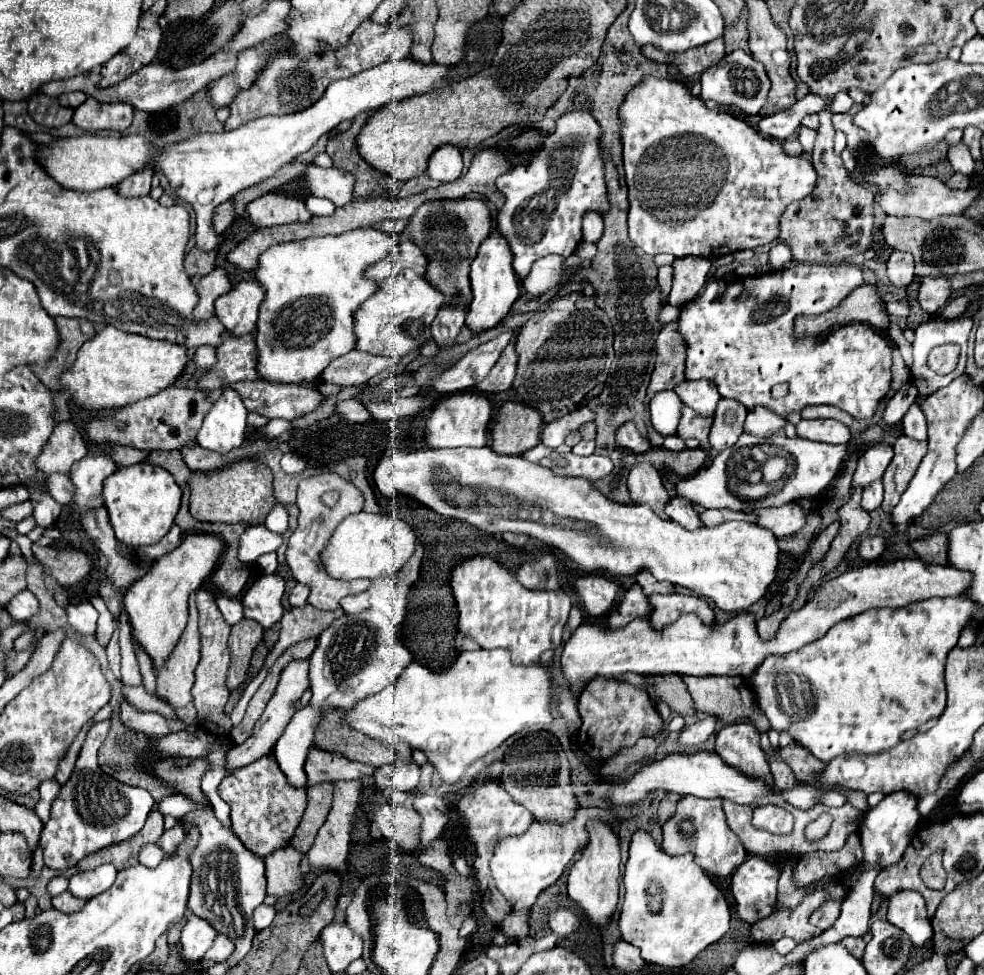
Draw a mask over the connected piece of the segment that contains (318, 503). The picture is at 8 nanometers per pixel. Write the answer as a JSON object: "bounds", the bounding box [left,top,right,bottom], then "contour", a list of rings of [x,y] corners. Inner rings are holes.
{"bounds":[286,473,370,611],"contour":[[[322,473],[322,475],[314,475],[314,477],[308,477],[308,479],[302,479],[302,483],[298,487],[296,505],[300,509],[300,517],[298,517],[298,527],[292,531],[292,535],[288,539],[286,563],[288,563],[294,579],[298,583],[304,583],[304,585],[310,587],[310,597],[308,597],[310,605],[314,605],[316,609],[324,609],[324,611],[338,609],[338,603],[340,603],[342,597],[366,591],[370,587],[370,581],[366,581],[366,579],[338,581],[334,577],[330,579],[326,569],[322,569],[322,561],[320,561],[318,553],[324,549],[330,533],[334,533],[334,529],[340,525],[342,519],[362,511],[364,497],[362,497],[362,493],[350,481],[342,479],[340,475],[336,475],[336,473]],[[326,491],[336,491],[338,493],[338,501],[332,507],[328,507],[322,501],[322,495]]]}

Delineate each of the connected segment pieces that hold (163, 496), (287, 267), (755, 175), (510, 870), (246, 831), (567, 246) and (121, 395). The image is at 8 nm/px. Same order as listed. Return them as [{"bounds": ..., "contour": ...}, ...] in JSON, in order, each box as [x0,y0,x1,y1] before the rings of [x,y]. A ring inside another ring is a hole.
[{"bounds":[102,463,182,547],"contour":[[[150,463],[116,469],[110,477],[106,477],[102,493],[116,539],[130,547],[158,543],[172,527],[182,499],[182,489],[176,485],[174,477],[166,469]]]},{"bounds":[256,227,398,383],"contour":[[[374,227],[356,229],[342,235],[324,235],[324,237],[280,243],[266,249],[256,269],[256,279],[266,287],[266,297],[260,305],[258,335],[256,335],[256,347],[260,353],[258,359],[260,377],[270,383],[314,381],[322,375],[322,371],[328,367],[332,359],[350,353],[356,347],[354,313],[378,289],[378,285],[372,279],[364,277],[364,271],[396,249],[398,249],[396,237],[392,233]]]},{"bounds":[620,77,818,257],"contour":[[[646,77],[636,89],[632,89],[626,97],[626,101],[620,107],[620,119],[622,119],[622,145],[624,145],[624,169],[626,169],[626,183],[628,183],[628,199],[630,199],[630,213],[628,213],[628,227],[630,227],[630,239],[636,243],[644,253],[658,255],[658,253],[672,253],[674,257],[720,257],[742,249],[756,249],[760,245],[772,243],[778,239],[778,219],[782,211],[792,203],[808,197],[814,187],[818,173],[806,157],[790,157],[784,153],[782,143],[774,141],[772,137],[764,137],[758,131],[754,131],[748,123],[742,119],[732,117],[726,111],[720,111],[718,107],[708,107],[702,99],[690,95],[690,91],[678,83],[678,81],[662,81],[656,77]]]},{"bounds":[490,807,618,935],"contour":[[[582,807],[578,809],[578,813],[574,815],[574,821],[570,821],[570,825],[546,825],[546,823],[534,823],[530,825],[530,829],[524,835],[518,837],[508,837],[504,841],[500,841],[496,845],[494,857],[490,861],[490,869],[492,869],[492,877],[496,879],[496,885],[500,889],[500,893],[506,897],[506,901],[512,907],[512,913],[522,917],[528,917],[528,933],[529,935],[529,914],[531,907],[536,903],[538,895],[548,889],[552,883],[556,883],[556,879],[564,873],[566,865],[572,861],[572,857],[576,855],[576,851],[584,849],[588,843],[588,821],[592,819],[600,819],[606,823],[616,823],[618,815],[614,809],[608,807]]]},{"bounds":[220,755,306,857],"contour":[[[266,755],[246,767],[230,771],[220,787],[220,797],[230,805],[232,831],[256,855],[266,857],[274,849],[286,847],[294,835],[306,809],[306,787],[294,787],[276,763],[274,755]]]},{"bounds":[496,107,610,279],"contour":[[[590,107],[570,109],[560,119],[556,119],[554,133],[550,133],[542,141],[542,147],[532,155],[532,159],[526,165],[516,165],[496,179],[496,187],[506,197],[504,205],[498,209],[496,229],[508,241],[508,247],[514,257],[512,267],[520,279],[524,279],[530,273],[530,267],[536,259],[546,255],[568,257],[576,251],[576,247],[582,243],[582,217],[586,211],[598,211],[602,215],[610,211],[600,139],[602,127],[592,117]]]},{"bounds":[62,325,188,411],"contour":[[[106,325],[94,339],[82,345],[72,371],[62,375],[62,385],[74,403],[86,411],[124,407],[176,383],[188,365],[186,351],[188,349],[178,343],[128,335]]]}]

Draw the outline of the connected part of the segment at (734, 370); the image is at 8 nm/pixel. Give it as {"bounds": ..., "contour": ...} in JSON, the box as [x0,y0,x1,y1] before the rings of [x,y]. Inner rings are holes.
{"bounds":[678,263,892,419],"contour":[[[798,263],[798,265],[790,265],[782,271],[772,271],[772,273],[764,273],[764,275],[756,275],[756,277],[748,277],[748,279],[738,279],[736,283],[724,283],[724,281],[712,281],[706,285],[706,289],[702,289],[702,293],[690,301],[690,305],[682,307],[682,313],[678,317],[680,323],[680,333],[682,337],[688,341],[688,359],[686,359],[686,379],[708,379],[712,383],[716,383],[718,391],[722,397],[730,397],[730,399],[738,399],[742,405],[746,405],[748,409],[752,409],[754,405],[762,403],[768,405],[770,409],[774,409],[778,415],[788,415],[792,411],[800,411],[802,407],[808,405],[834,405],[838,409],[844,409],[848,415],[852,415],[854,419],[870,419],[876,409],[878,403],[888,395],[890,391],[890,367],[892,367],[892,345],[886,345],[886,339],[876,331],[870,329],[870,325],[862,325],[862,323],[850,323],[850,325],[842,325],[842,329],[834,329],[830,333],[826,333],[824,339],[820,337],[804,337],[804,339],[794,339],[792,331],[794,331],[794,319],[800,315],[820,315],[826,311],[832,311],[842,297],[846,297],[846,293],[850,293],[850,289],[856,289],[858,285],[862,285],[862,269],[858,265],[808,265],[808,263]],[[776,383],[788,383],[790,391],[784,399],[774,399],[770,395],[770,389]]]}

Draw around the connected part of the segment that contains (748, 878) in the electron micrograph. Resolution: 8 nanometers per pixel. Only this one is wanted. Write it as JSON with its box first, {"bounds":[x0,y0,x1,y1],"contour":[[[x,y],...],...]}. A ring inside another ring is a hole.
{"bounds":[732,857,780,923],"contour":[[[748,857],[732,877],[736,911],[742,921],[756,923],[776,907],[776,885],[780,867],[764,857]]]}

